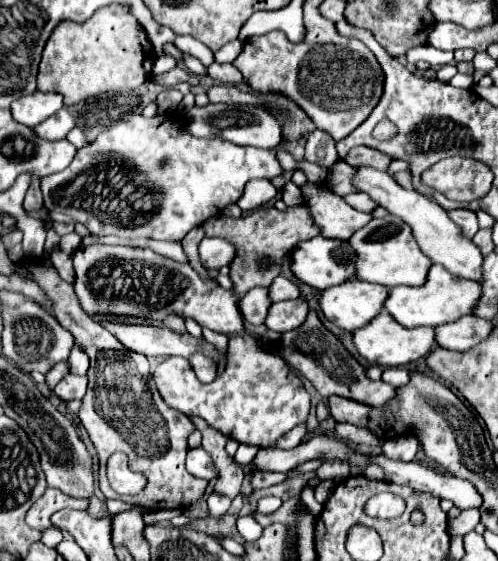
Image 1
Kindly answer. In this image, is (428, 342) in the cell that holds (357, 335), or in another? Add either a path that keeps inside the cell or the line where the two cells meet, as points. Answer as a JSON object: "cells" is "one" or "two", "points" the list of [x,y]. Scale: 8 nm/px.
{"cells":"one","points":[[392,344]]}

